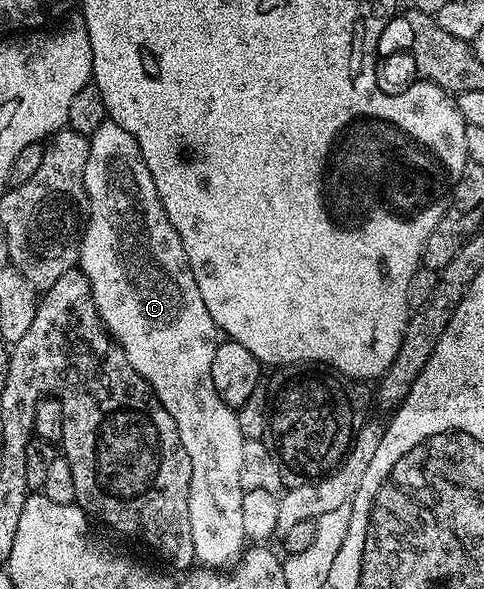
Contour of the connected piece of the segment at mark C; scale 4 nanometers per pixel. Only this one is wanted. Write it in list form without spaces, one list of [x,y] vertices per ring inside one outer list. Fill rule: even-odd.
[[[110,120],[101,124],[97,132],[89,135],[91,147],[89,148],[89,160],[85,164],[85,192],[87,193],[87,224],[83,227],[83,243],[79,245],[78,269],[89,280],[91,285],[91,295],[95,301],[95,307],[99,313],[99,320],[107,328],[107,333],[114,338],[115,343],[122,348],[129,364],[138,374],[148,382],[151,391],[157,396],[157,400],[173,416],[177,424],[177,432],[181,436],[181,444],[189,456],[191,465],[191,487],[189,488],[189,524],[193,528],[193,548],[195,549],[196,559],[207,568],[227,568],[232,565],[242,555],[245,543],[248,541],[245,532],[245,524],[241,524],[241,500],[245,493],[241,486],[241,452],[245,441],[241,432],[238,413],[232,407],[217,396],[217,388],[213,388],[213,352],[219,347],[221,341],[221,331],[215,325],[213,316],[209,316],[209,308],[205,308],[205,300],[201,300],[201,288],[197,288],[197,280],[193,280],[193,272],[189,268],[189,260],[185,256],[185,248],[181,244],[181,236],[177,236],[177,228],[169,224],[169,216],[161,204],[161,196],[157,192],[157,184],[153,184],[153,176],[145,164],[141,154],[141,148],[137,140],[125,128],[121,128]]]

